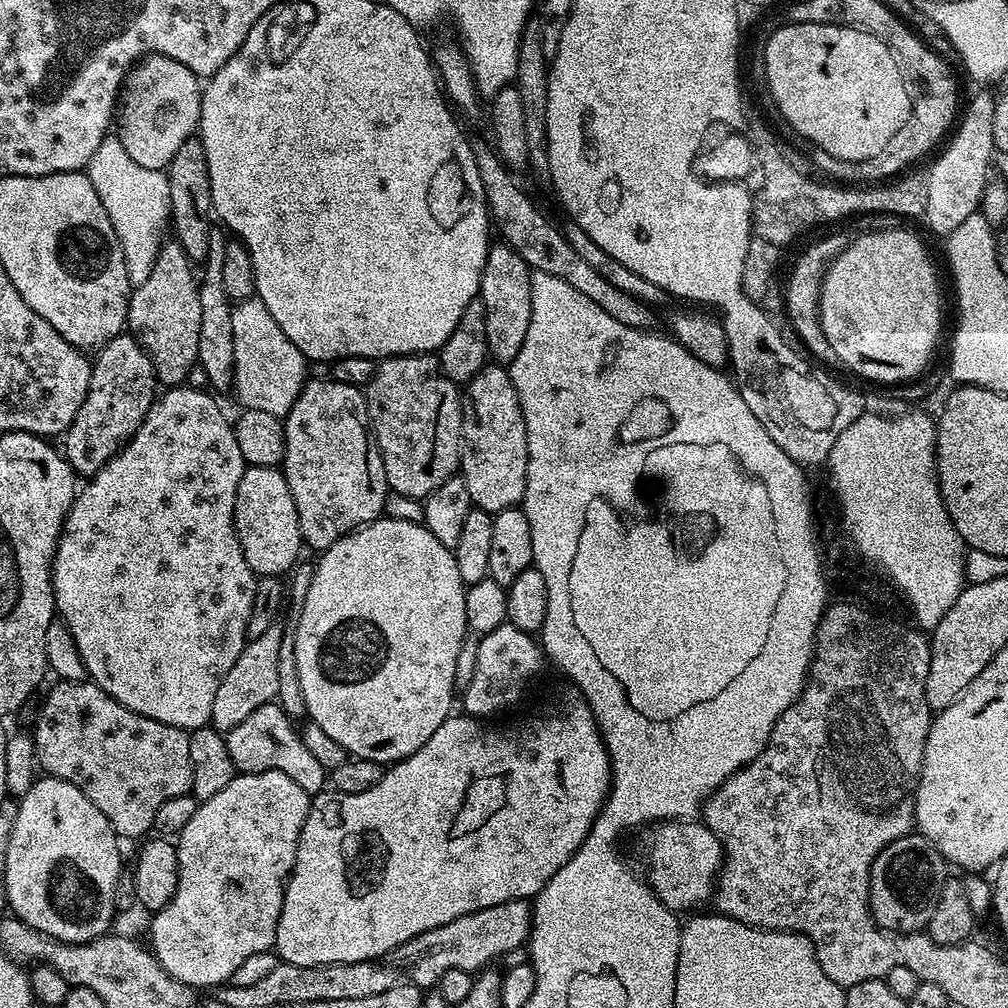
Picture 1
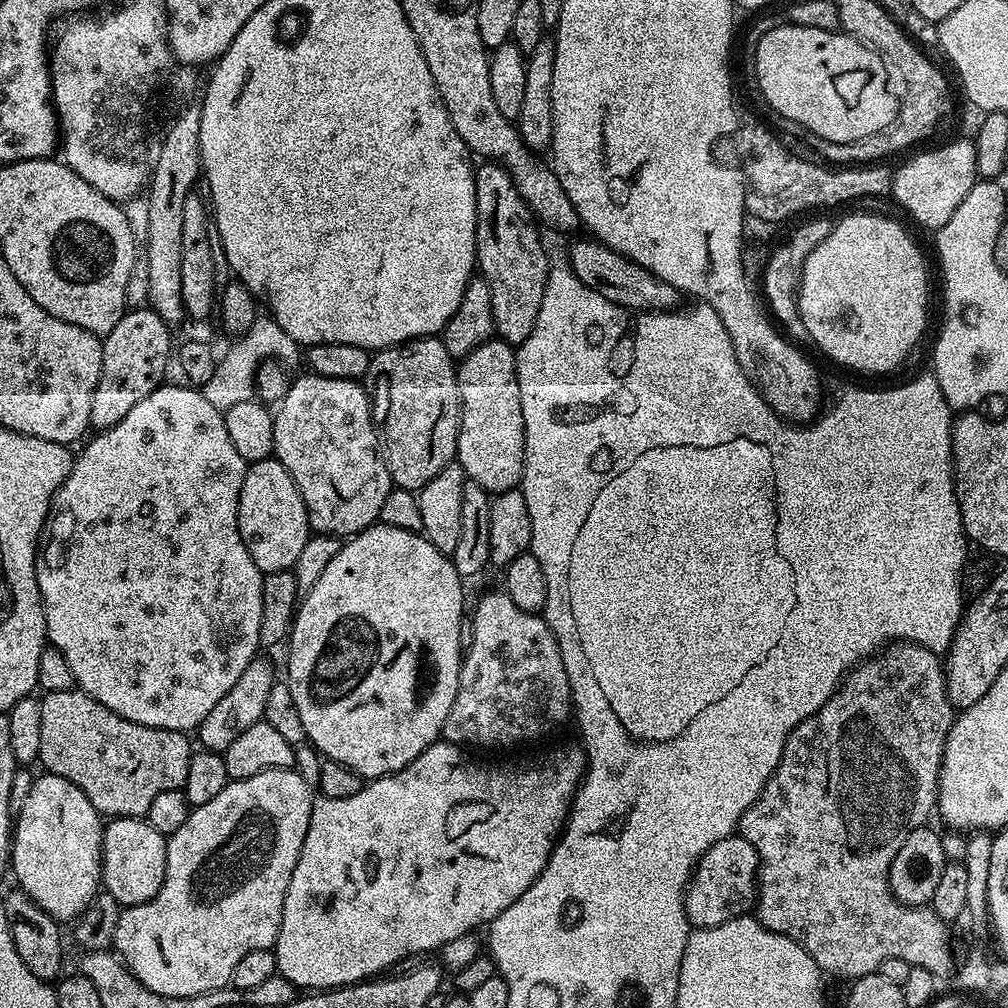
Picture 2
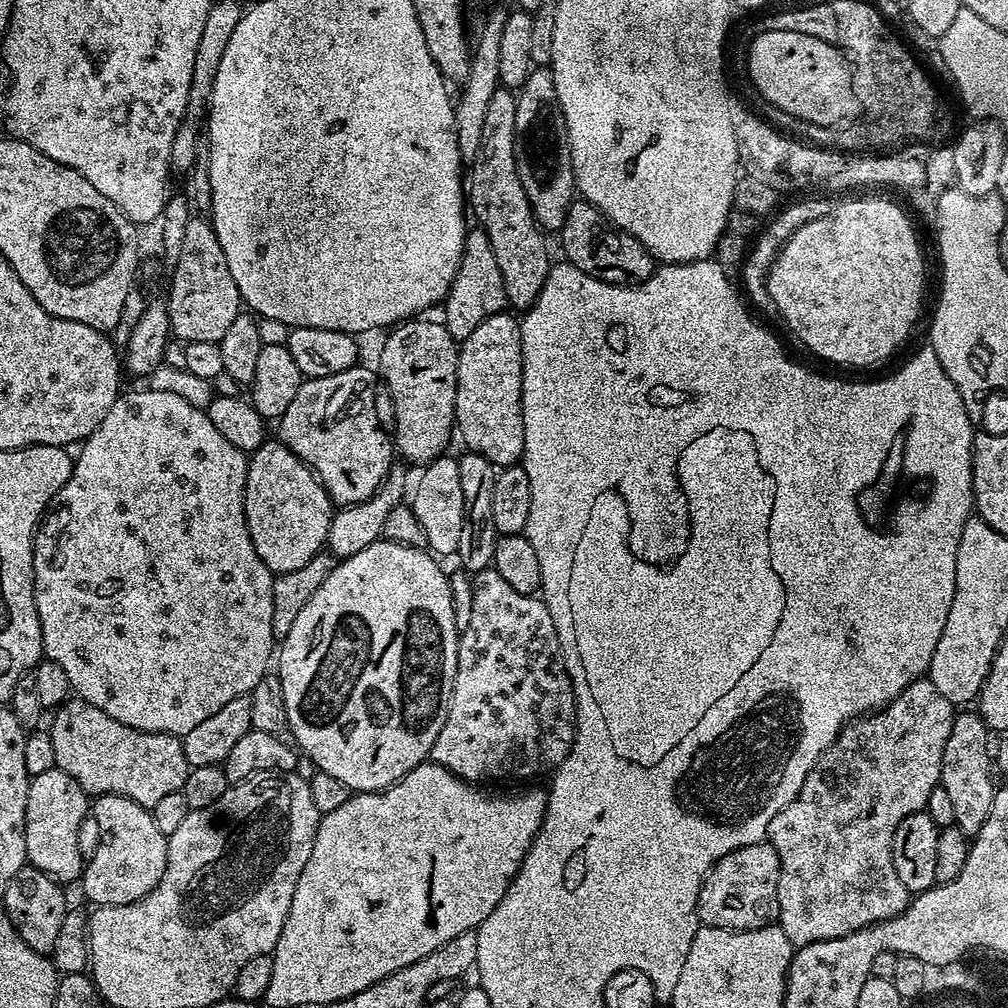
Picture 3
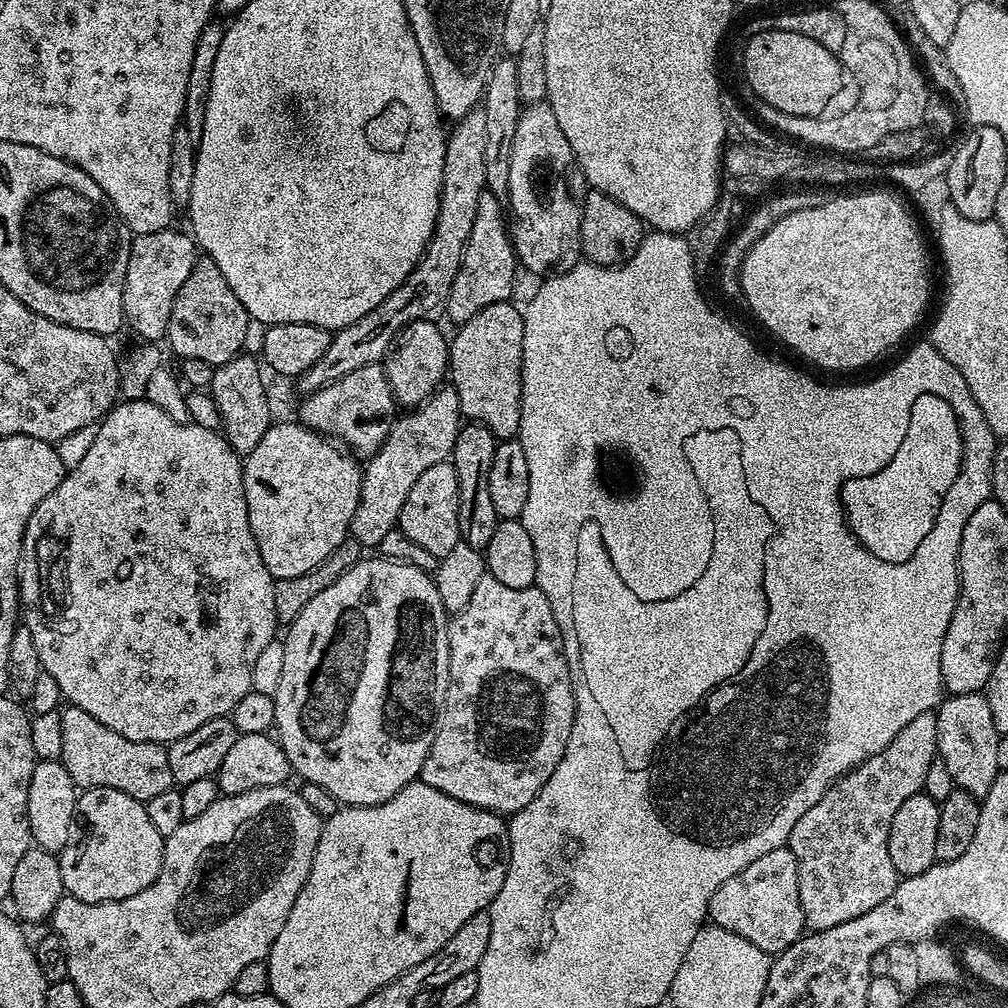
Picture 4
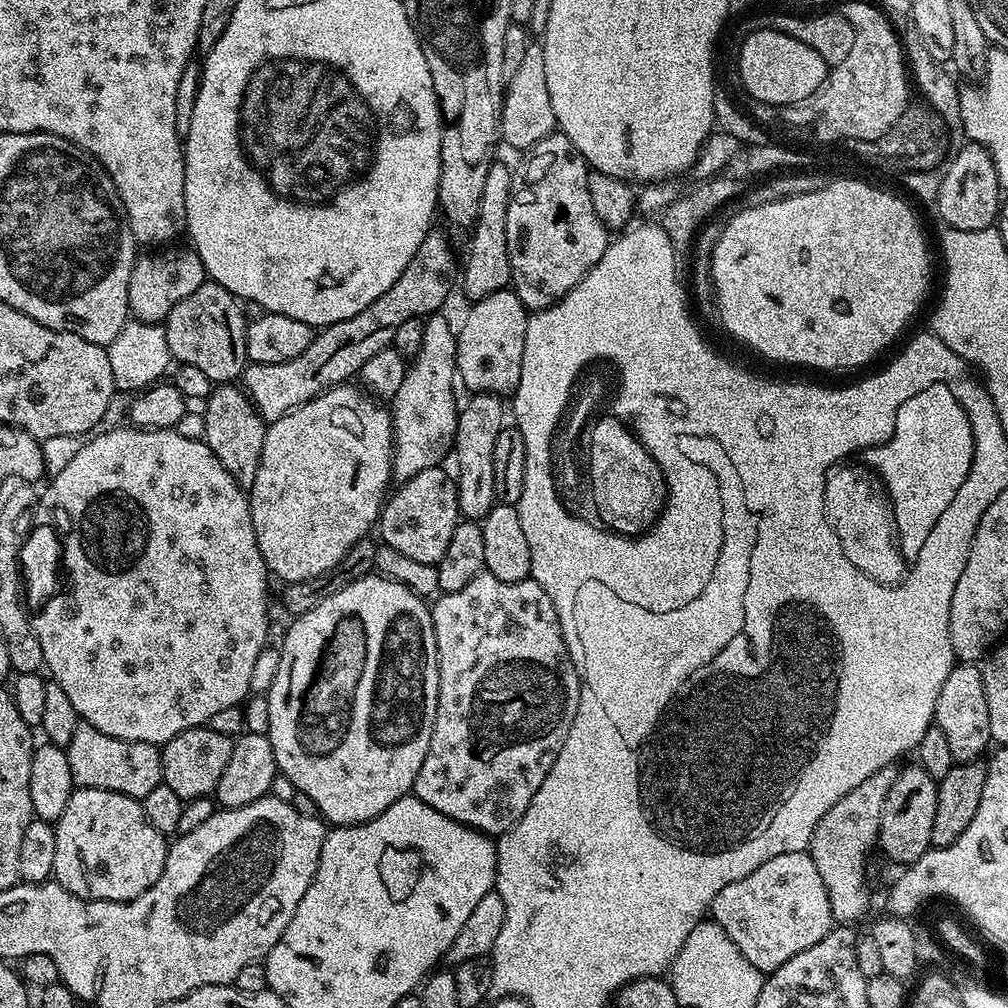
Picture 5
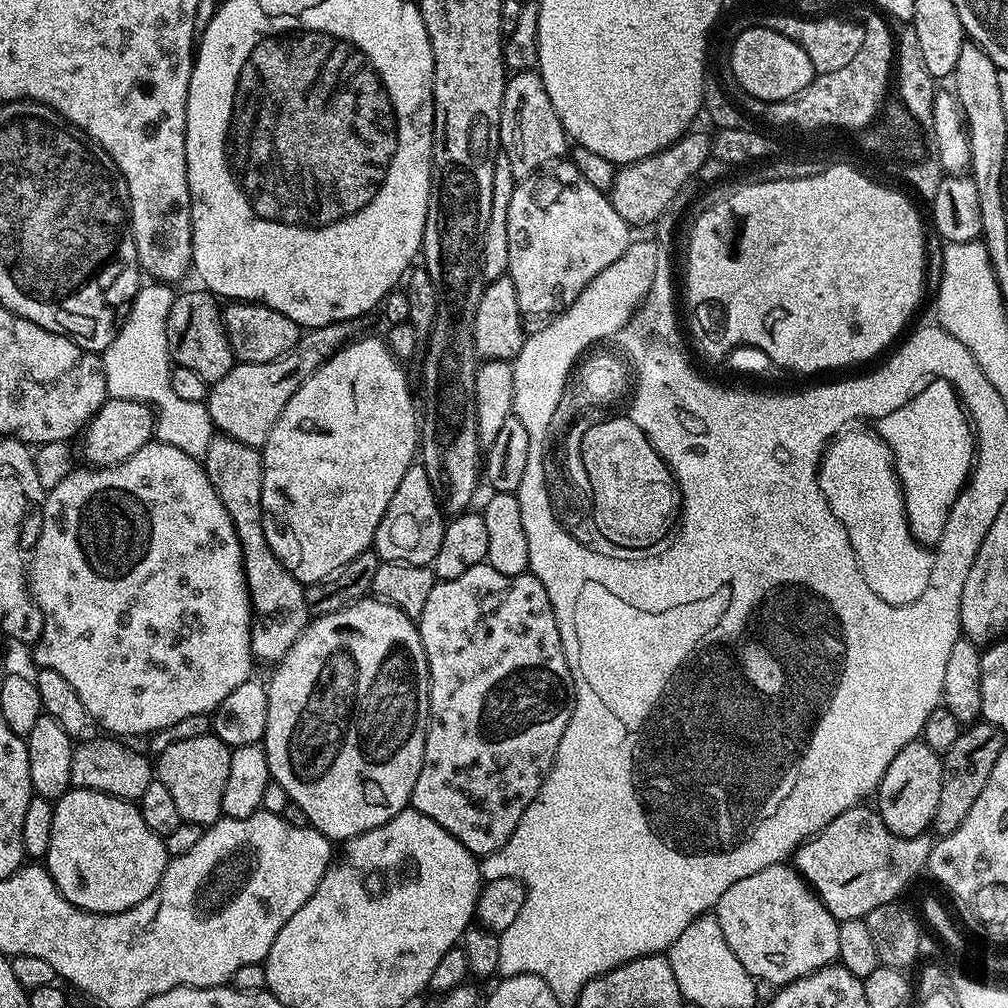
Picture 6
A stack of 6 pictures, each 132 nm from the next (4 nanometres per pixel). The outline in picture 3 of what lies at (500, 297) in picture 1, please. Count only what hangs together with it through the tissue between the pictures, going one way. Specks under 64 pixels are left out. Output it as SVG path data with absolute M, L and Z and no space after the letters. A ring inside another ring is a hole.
M501 86L494 90L486 106L486 119L482 121L482 142L478 142L478 154L470 162L466 172L466 204L476 215L475 223L490 240L498 270L502 270L502 282L511 307L527 310L538 298L548 277L550 259L545 233L536 222L526 190L522 190L522 178L518 178L518 166L514 154L516 141L516 97Z

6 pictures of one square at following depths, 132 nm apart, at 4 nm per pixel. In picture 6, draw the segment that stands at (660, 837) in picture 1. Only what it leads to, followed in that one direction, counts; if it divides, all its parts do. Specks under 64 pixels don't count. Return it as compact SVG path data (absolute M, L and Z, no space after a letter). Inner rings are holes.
M791 863L766 866L766 870L758 870L758 874L750 874L734 882L734 886L730 886L726 894L718 898L714 915L718 926L722 926L722 935L726 937L730 950L734 950L734 958L738 958L738 962L742 962L742 966L746 966L748 973L757 981L765 980L768 984L783 986L809 976L828 964L837 963L840 921L832 917L830 910L826 910L826 906Z

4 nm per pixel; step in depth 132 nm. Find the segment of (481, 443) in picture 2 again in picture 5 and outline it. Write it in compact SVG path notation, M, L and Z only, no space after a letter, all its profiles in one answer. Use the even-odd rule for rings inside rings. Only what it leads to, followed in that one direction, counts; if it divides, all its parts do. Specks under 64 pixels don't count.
M515 290L495 292L486 298L475 301L472 309L464 316L464 321L458 324L456 332L456 371L461 385L469 389L469 393L494 392L511 394L516 391L518 378L522 374L522 350L526 346L526 326L528 325L529 309L518 298Z

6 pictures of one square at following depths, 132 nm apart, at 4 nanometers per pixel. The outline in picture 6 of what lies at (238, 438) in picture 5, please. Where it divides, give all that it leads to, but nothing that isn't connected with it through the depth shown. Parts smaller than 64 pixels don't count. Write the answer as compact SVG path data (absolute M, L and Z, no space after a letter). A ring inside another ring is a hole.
M223 434L213 435L210 450L202 457L204 473L210 478L242 546L242 562L248 582L248 593L252 599L252 633L250 646L252 655L269 666L275 665L294 646L310 623L310 613L304 597L305 585L297 580L278 562L274 550L266 542L264 533L264 511L262 510L262 478L264 458L260 448L238 442Z

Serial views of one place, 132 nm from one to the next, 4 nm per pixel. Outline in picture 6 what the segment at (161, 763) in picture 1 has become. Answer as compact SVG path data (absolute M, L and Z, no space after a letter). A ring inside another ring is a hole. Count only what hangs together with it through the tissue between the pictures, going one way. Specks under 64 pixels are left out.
M81 739L72 750L72 761L70 762L72 787L98 790L102 794L110 794L114 798L138 802L142 798L146 786L150 786L150 782L154 779L153 761L143 751L140 753L135 752L132 748L127 748L124 745L127 743L121 742L119 739L88 739Z

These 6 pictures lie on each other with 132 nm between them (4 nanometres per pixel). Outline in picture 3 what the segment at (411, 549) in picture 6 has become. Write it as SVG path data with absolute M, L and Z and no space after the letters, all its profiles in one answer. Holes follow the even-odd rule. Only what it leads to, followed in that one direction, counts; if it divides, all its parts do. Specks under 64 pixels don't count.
M445 454L433 460L423 469L420 481L410 492L410 506L426 533L426 542L437 557L455 557L462 542L462 522L464 521L464 499L462 498L462 477L458 471L455 455ZM413 491L413 492L412 492ZM412 496L412 500L411 500Z

